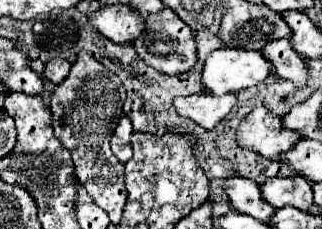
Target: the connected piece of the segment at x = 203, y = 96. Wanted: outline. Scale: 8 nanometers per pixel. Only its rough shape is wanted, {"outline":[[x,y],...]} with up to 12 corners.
{"outline":[[207,91],[173,101],[179,115],[215,129],[229,115],[235,93]]}

